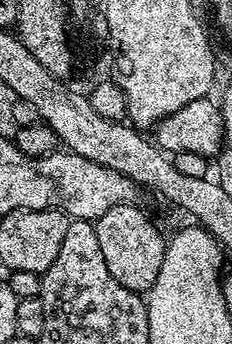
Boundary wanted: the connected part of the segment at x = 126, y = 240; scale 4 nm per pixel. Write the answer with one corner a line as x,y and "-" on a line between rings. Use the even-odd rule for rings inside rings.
129,204
110,208
110,212
97,218
94,225
102,257
106,259
106,268
110,268
110,276
114,276
114,280
126,288
147,292
154,280
158,280
158,268
162,268
166,238
165,235
160,235
159,228
138,207
139,205

